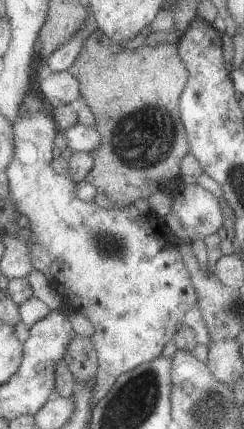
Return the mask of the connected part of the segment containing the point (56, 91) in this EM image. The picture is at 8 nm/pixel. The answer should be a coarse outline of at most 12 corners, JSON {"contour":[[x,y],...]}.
{"contour":[[68,70],[46,72],[40,91],[53,105],[82,96]]}

